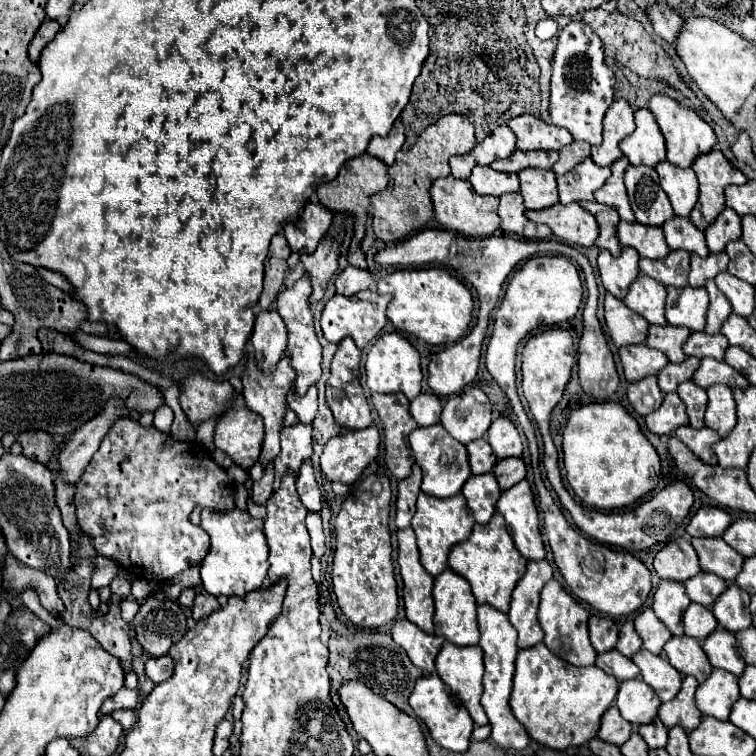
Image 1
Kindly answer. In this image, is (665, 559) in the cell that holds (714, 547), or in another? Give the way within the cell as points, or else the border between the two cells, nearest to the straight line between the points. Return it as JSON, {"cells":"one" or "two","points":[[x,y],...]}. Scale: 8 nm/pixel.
{"cells":"two","points":[[688,537],[690,544],[692,544],[694,550],[696,550],[701,571]]}

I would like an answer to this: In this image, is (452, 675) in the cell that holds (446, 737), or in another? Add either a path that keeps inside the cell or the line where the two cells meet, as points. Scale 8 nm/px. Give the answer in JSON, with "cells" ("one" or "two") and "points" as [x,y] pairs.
{"cells":"two","points":[[435,673],[438,673],[438,676],[440,676],[440,678],[449,686],[449,691],[453,697]]}

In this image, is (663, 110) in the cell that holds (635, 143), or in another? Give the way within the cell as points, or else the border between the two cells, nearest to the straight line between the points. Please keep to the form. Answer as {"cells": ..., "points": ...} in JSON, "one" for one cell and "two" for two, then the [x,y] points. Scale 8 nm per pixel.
{"cells":"two","points":[[649,109],[650,112],[652,112],[653,117],[656,119],[657,125],[660,127],[661,133],[664,135],[665,149],[667,150],[667,161]]}

